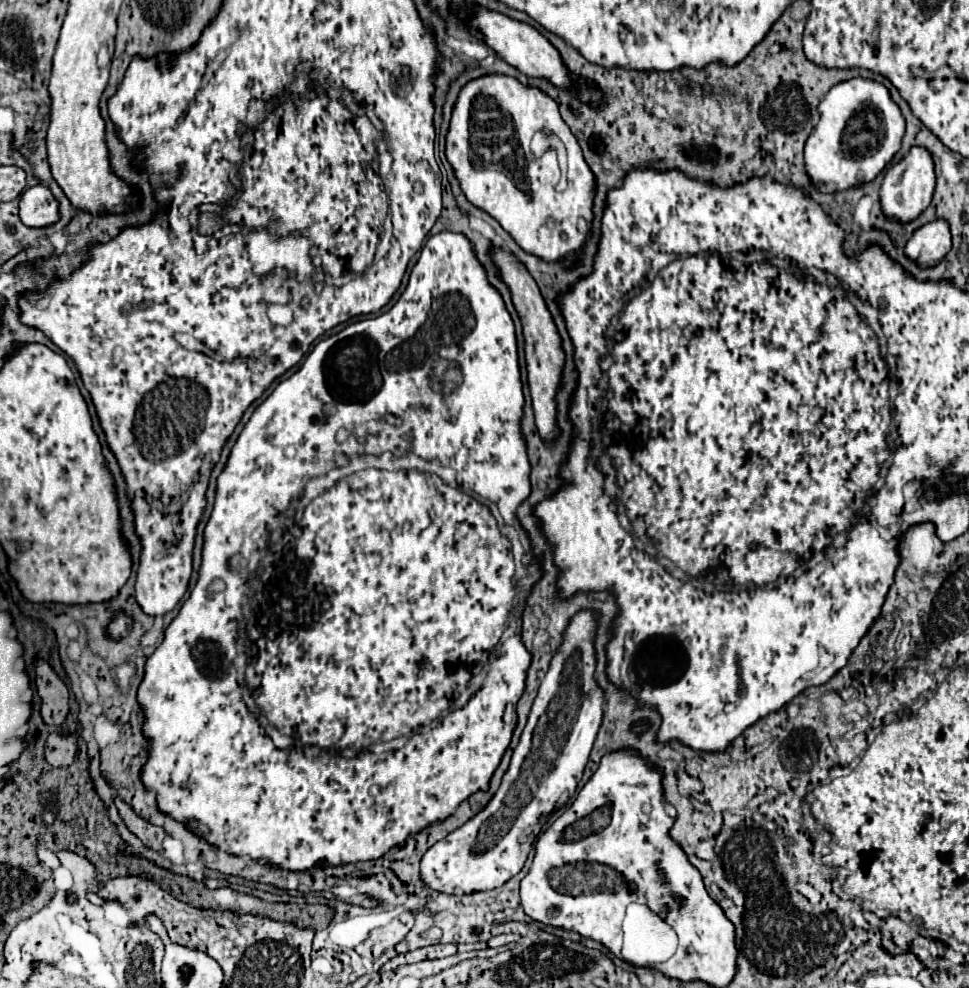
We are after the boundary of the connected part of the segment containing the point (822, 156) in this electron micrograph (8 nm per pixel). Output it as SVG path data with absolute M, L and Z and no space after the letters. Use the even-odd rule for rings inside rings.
M854 78L840 82L822 98L820 120L804 146L806 174L822 192L838 192L872 182L900 150L904 118L880 82Z

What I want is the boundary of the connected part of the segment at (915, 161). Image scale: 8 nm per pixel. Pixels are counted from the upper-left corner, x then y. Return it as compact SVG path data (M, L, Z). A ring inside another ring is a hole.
M912 148L896 166L888 168L882 188L880 188L880 206L882 214L894 222L908 224L916 220L930 204L934 194L936 178L934 178L934 162L926 148Z

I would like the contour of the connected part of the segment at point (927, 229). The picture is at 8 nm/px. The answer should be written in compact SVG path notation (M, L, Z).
M944 220L930 222L918 228L908 240L904 254L920 268L936 266L950 250L950 228Z

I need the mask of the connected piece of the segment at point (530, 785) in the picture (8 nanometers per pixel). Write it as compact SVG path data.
M578 610L570 618L496 796L482 812L422 856L420 878L428 888L442 894L474 894L502 886L522 870L532 848L532 844L518 842L520 832L524 828L536 828L538 832L546 816L560 810L576 794L606 702L604 690L594 680L596 630L598 622L592 610Z

